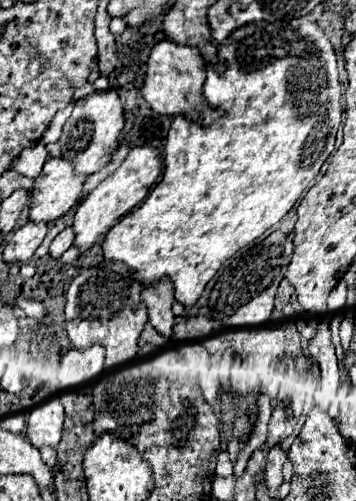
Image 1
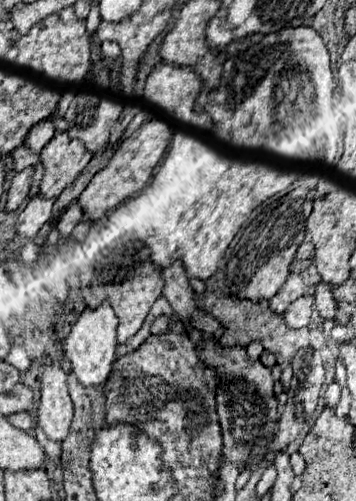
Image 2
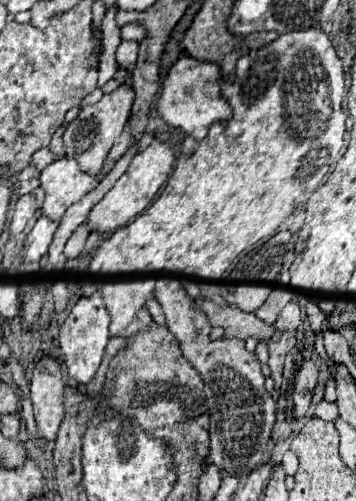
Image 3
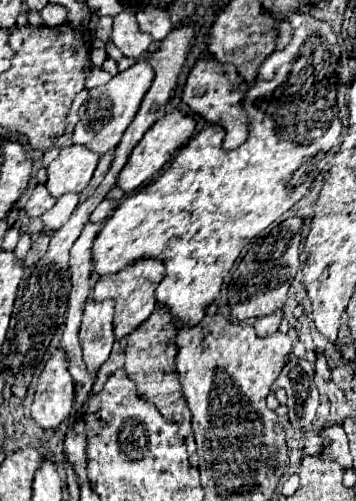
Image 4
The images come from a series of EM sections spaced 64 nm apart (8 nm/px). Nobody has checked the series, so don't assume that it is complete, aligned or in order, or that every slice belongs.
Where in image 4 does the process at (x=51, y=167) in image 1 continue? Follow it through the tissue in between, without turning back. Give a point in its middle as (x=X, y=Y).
(x=70, y=173)

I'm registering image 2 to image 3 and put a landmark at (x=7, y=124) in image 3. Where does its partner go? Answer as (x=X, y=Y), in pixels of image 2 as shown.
(x=11, y=96)

